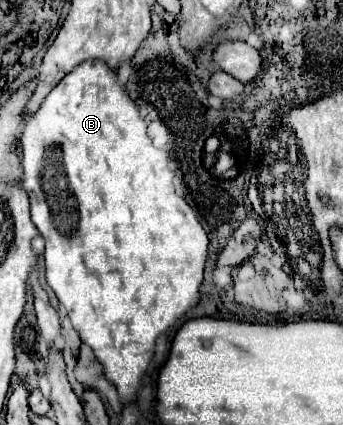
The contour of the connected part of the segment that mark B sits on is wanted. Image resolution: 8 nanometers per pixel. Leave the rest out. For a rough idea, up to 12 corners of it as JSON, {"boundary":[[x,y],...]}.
{"boundary":[[105,61],[25,119],[47,283],[127,403],[207,233]]}

